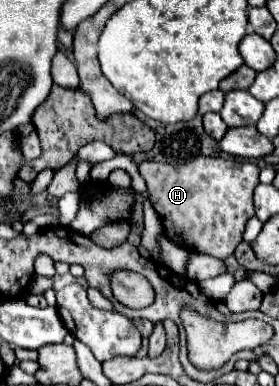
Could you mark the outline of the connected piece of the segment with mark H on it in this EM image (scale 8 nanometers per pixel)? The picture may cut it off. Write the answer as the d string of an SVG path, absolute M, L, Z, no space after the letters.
M196 157L184 165L168 165L160 161L142 161L140 175L144 177L150 193L150 201L162 221L164 233L174 241L182 241L188 251L206 253L218 259L226 259L234 253L236 245L242 241L242 231L246 221L254 215L252 191L258 185L260 169L250 161L234 161L222 157Z

